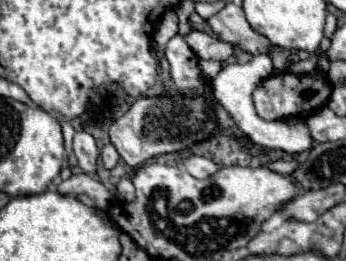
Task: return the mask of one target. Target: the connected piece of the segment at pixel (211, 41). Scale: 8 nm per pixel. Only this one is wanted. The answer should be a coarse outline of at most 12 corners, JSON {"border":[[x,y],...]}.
{"border":[[192,31],[184,41],[200,59],[226,63],[234,45],[204,31]]}

